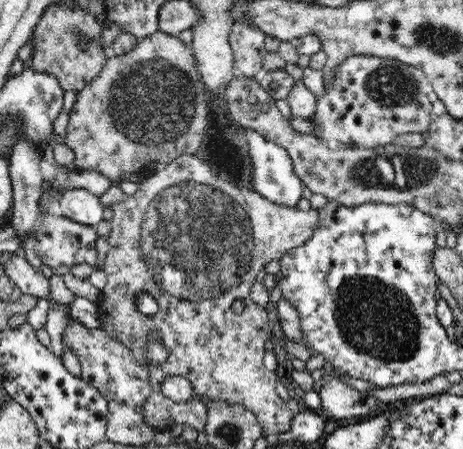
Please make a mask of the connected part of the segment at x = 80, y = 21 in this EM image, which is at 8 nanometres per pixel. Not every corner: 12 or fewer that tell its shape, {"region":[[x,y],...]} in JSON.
{"region":[[73,2],[50,4],[26,66],[82,90],[111,50],[104,24]]}

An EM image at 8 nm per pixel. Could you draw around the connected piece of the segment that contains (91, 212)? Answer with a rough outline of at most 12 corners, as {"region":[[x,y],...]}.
{"region":[[85,188],[59,198],[64,217],[91,227],[104,220],[98,196]]}

